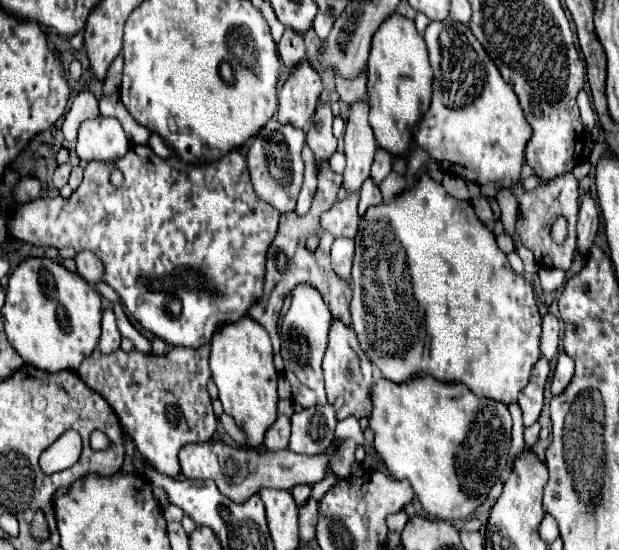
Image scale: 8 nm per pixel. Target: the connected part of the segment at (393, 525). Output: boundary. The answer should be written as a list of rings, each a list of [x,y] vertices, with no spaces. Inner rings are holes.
[[[400,510],[398,514],[394,514],[394,516],[388,518],[388,526],[390,526],[390,530],[392,530],[394,534],[400,534],[400,532],[404,530],[406,522],[408,522],[408,516],[406,516],[404,510]]]

